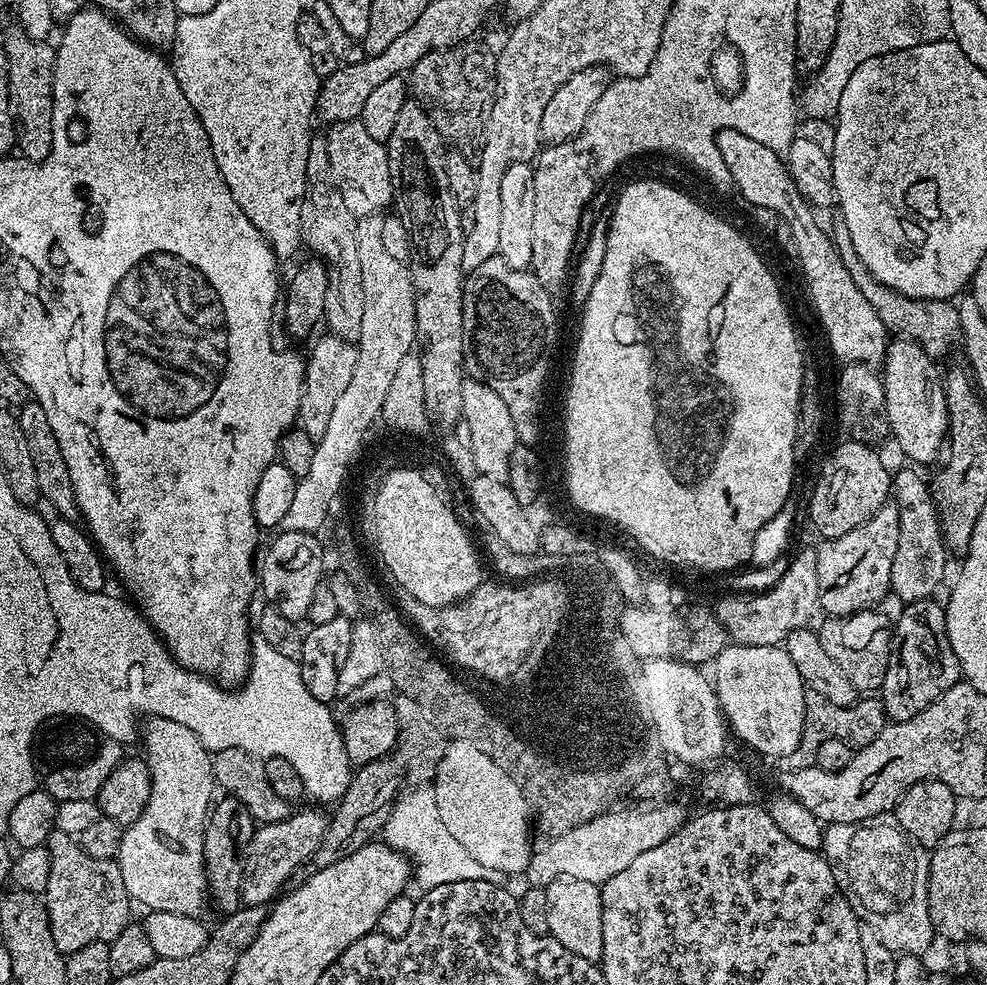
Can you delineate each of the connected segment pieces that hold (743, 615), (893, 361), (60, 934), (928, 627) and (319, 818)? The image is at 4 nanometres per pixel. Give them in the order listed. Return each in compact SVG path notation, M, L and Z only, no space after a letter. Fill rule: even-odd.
M804 548L796 557L792 556L788 569L773 588L765 592L752 595L728 594L725 600L714 604L716 616L720 619L720 625L728 634L729 641L734 644L746 646L780 646L794 630L805 627L815 612L818 612L820 595L818 594L818 572L816 570L816 548Z
M896 338L889 343L888 355L884 357L882 365L882 379L884 381L884 413L888 419L888 431L891 439L909 456L911 463L935 465L941 459L946 448L948 438L948 407L944 394L944 376L936 369L937 361L922 350L913 340Z
M58 831L50 834L46 847L50 854L50 882L46 882L42 903L48 912L50 934L58 950L67 954L74 950L82 950L82 946L87 946L90 942L110 942L118 938L120 931L130 923L128 916L130 897L126 890L126 882L122 882L119 863L116 860L90 858L90 854L82 850L77 837Z
M935 599L913 600L899 609L892 629L892 653L888 659L888 669L882 689L882 703L889 721L914 718L930 702L934 702L950 686L961 683L960 663L950 646L946 630L946 611L943 603L935 604Z
M304 810L298 813L295 811L277 823L257 827L244 856L244 876L239 886L241 901L245 905L267 905L285 887L283 884L292 875L297 875L301 864L314 853L327 831L328 822L326 812Z

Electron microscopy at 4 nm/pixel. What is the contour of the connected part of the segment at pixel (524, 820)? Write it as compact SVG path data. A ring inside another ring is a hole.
M452 740L445 751L445 757L438 764L434 787L438 814L442 814L446 830L450 830L450 834L454 834L454 838L466 846L470 858L482 862L482 866L490 870L505 874L523 873L527 869L530 855L530 809L522 790L513 782L512 775L504 769L503 764L494 762L494 758L488 758L468 741Z

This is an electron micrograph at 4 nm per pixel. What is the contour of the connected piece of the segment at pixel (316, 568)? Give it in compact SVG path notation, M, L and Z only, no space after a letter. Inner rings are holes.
M277 531L268 549L263 549L258 564L258 588L268 599L271 607L277 608L286 618L297 622L308 620L310 602L314 602L314 590L322 587L325 579L324 548L320 536L310 532ZM264 556L264 561L263 560ZM321 579L321 580L320 580Z

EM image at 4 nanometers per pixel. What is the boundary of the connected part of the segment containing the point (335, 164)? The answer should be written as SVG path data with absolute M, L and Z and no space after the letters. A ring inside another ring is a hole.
M359 120L333 125L328 132L325 140L327 153L330 154L331 174L342 202L358 218L385 211L384 208L394 200L387 147L370 137Z

